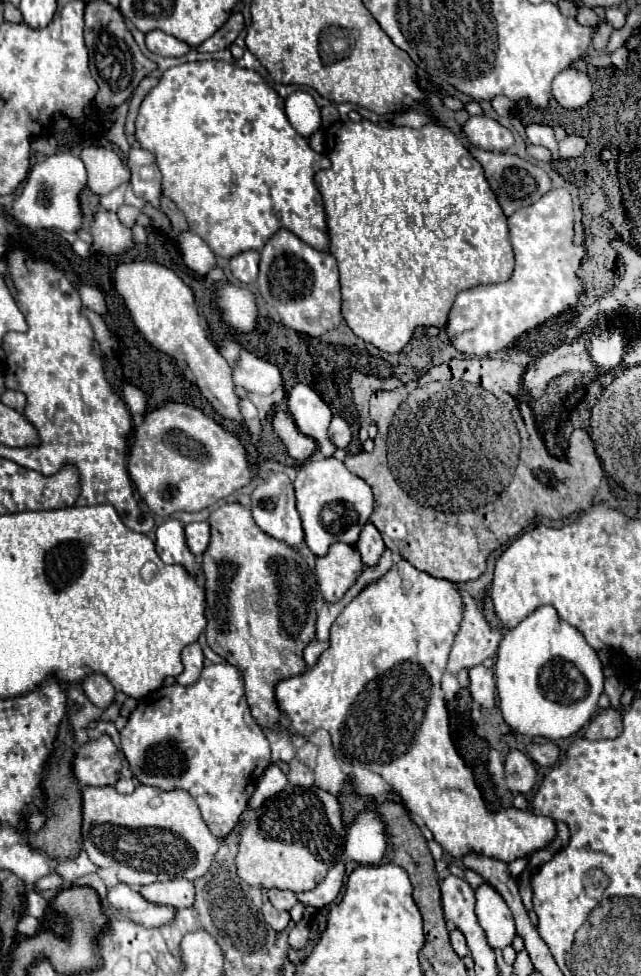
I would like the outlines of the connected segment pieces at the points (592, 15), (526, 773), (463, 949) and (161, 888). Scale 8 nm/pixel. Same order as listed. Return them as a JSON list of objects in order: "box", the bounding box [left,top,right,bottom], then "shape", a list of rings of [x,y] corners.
[{"box":[575,5,599,27],"shape":[[[585,5],[579,7],[579,13],[577,13],[575,19],[579,21],[579,25],[589,25],[589,27],[597,27],[599,25],[597,13],[591,7],[585,7]]]},{"box":[505,749,535,793],"shape":[[[511,749],[505,761],[505,783],[513,793],[529,793],[535,785],[535,763],[533,759],[517,749]]]},{"box":[451,929,469,959],"shape":[[[455,929],[453,933],[451,933],[451,947],[453,947],[453,951],[463,959],[465,955],[469,955],[469,949],[467,949],[467,945],[465,945],[465,937],[463,937],[463,933],[459,931],[459,929]]]},{"box":[139,879,195,907],"shape":[[[175,879],[175,881],[167,881],[167,883],[151,883],[139,889],[139,893],[157,905],[169,905],[169,907],[189,907],[193,905],[193,897],[195,897],[195,889],[193,883],[187,879]]]}]

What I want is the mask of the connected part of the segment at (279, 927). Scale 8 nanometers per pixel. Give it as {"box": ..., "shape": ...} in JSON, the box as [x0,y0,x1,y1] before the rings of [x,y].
{"box":[263,901,291,931],"shape":[[[265,901],[263,903],[263,917],[265,917],[265,921],[275,929],[275,931],[283,931],[287,925],[289,925],[289,921],[291,921],[291,917],[289,917],[289,911],[279,911],[279,909],[275,909],[269,901]]]}

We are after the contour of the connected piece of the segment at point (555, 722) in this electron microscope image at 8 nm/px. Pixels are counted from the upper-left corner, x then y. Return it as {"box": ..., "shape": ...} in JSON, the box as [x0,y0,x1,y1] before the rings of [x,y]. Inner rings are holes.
{"box":[495,605,603,741],"shape":[[[541,605],[529,617],[525,617],[517,627],[509,629],[497,649],[497,663],[495,663],[495,681],[499,691],[499,703],[503,719],[509,727],[517,733],[529,737],[547,737],[556,741],[563,737],[571,737],[581,727],[585,727],[595,709],[597,699],[603,693],[603,673],[601,673],[601,659],[591,645],[587,645],[583,633],[573,625],[567,625],[551,605]],[[553,659],[569,661],[573,665],[589,665],[589,691],[587,697],[579,701],[559,703],[549,701],[541,687],[539,687],[539,673],[541,667]]]}

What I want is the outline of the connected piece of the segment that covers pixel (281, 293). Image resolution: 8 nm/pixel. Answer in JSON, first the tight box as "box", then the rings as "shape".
{"box":[259,229,341,337],"shape":[[[279,229],[263,247],[259,261],[259,293],[273,305],[283,325],[311,335],[321,337],[341,325],[341,289],[339,289],[339,267],[329,251],[313,249],[303,243],[297,235],[287,229]]]}

